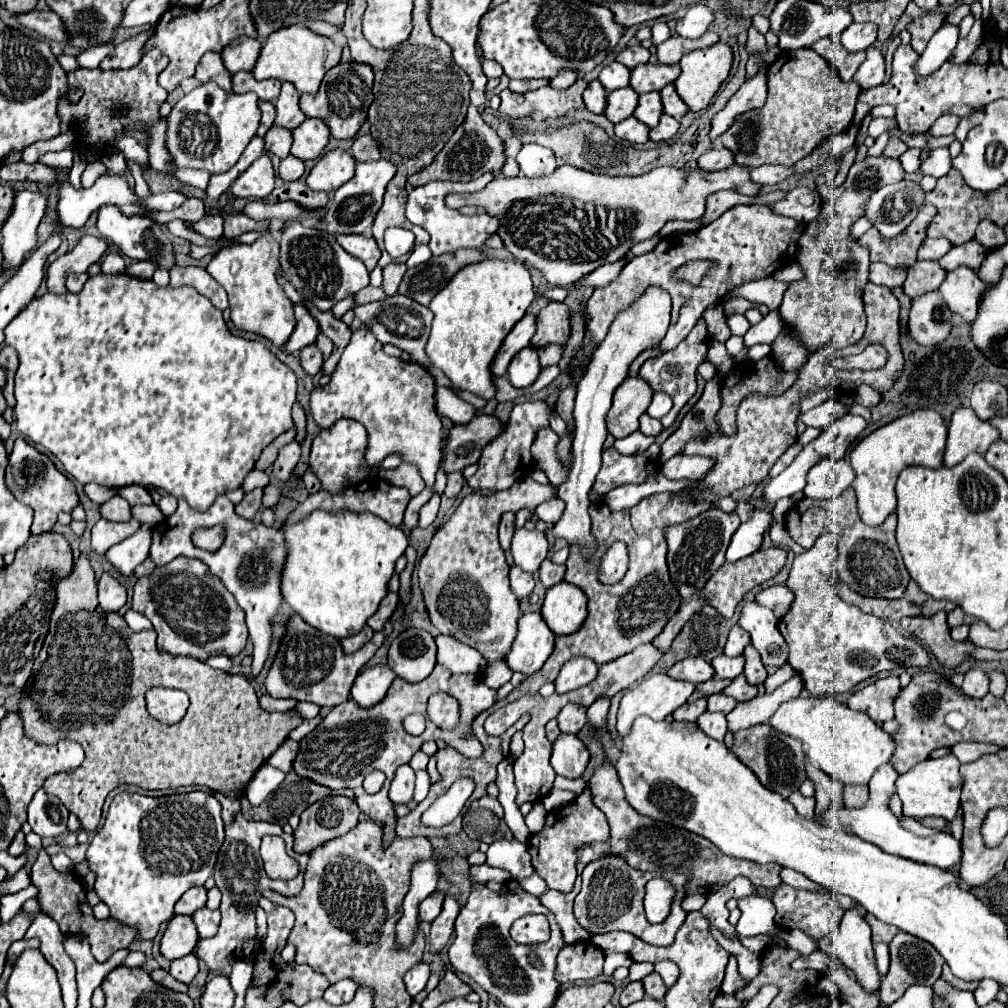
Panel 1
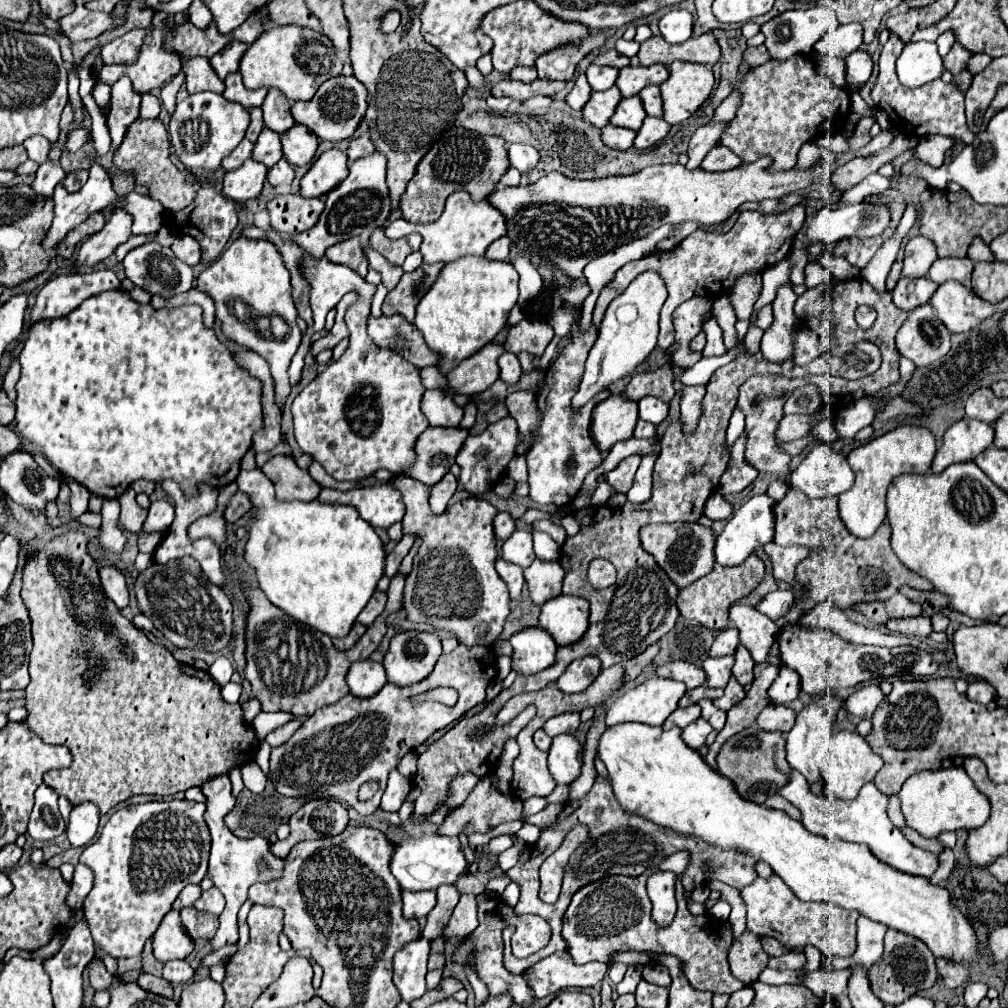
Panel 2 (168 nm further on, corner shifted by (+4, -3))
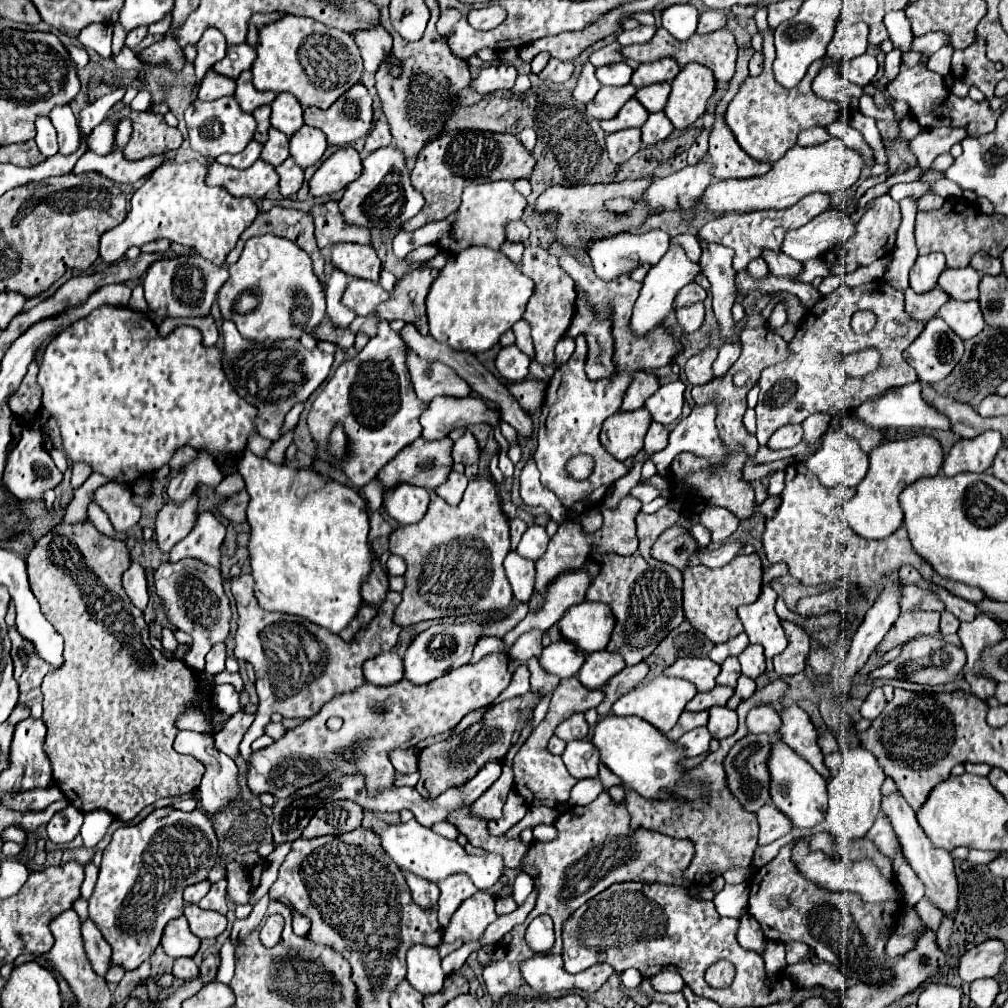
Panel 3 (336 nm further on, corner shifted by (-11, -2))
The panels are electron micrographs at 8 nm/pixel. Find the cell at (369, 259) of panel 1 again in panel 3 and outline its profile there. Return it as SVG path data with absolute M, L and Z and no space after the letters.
M355 242L335 244L331 248L331 264L341 268L345 274L373 282L379 280L379 272L381 272L381 260L377 258L373 246L363 246Z

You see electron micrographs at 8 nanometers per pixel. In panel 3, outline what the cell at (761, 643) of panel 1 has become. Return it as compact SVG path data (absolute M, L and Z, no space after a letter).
M763 586L759 598L753 604L739 606L739 618L751 644L761 644L765 656L773 658L787 646L787 638L781 626L781 618L775 612L777 592L771 586Z

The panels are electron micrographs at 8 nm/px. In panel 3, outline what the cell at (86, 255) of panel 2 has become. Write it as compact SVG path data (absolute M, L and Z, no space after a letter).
M165 162L133 194L127 218L101 236L101 258L107 264L125 258L131 246L143 246L157 238L193 246L215 266L223 266L227 254L235 248L241 232L251 226L257 206L251 198L235 198L223 186L207 186L207 166L199 162Z

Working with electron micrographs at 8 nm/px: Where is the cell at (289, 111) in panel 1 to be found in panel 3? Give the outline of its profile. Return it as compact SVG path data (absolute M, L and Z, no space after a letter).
M287 92L277 94L277 98L271 104L271 126L281 130L283 134L291 136L295 134L305 122L303 122L303 106L299 100Z

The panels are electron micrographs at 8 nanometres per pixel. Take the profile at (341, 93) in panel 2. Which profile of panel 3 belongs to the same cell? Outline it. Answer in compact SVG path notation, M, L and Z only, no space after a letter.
M357 82L355 86L351 86L351 90L339 96L327 110L319 110L315 106L305 108L305 124L323 130L327 136L327 142L337 146L347 146L349 142L367 136L371 130L371 118L373 118L373 98L367 92L363 82Z

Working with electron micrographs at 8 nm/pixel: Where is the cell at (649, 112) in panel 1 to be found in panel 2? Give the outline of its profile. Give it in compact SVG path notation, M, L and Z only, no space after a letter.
M634 95L634 97L622 99L622 101L618 103L614 115L610 117L610 125L638 131L638 129L640 129L640 123L642 123L644 119L646 119L646 115L644 115L644 107L642 107L642 103L640 103L640 97Z

